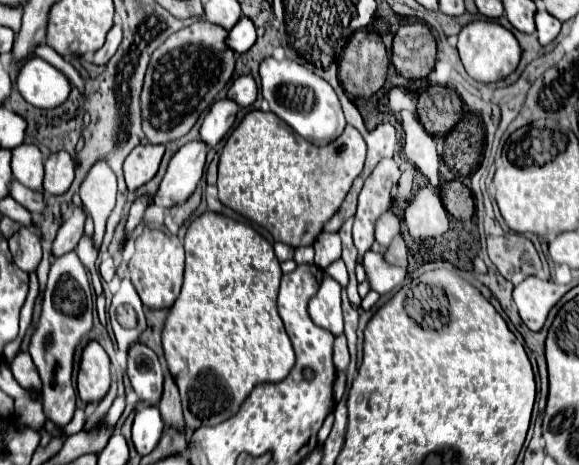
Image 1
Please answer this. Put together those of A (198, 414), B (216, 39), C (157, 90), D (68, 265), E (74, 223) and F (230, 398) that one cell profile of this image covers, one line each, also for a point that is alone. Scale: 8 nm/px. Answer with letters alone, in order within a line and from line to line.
A F
B C
D
E

